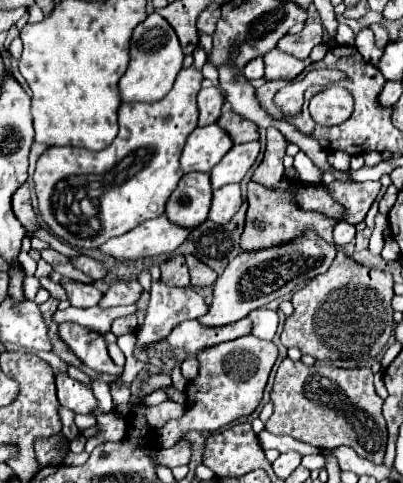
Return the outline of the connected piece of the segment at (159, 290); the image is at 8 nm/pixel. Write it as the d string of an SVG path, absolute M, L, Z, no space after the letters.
M162 279L152 281L150 305L142 331L138 331L138 345L146 347L160 339L186 319L198 319L208 313L208 305L192 287L170 287Z

